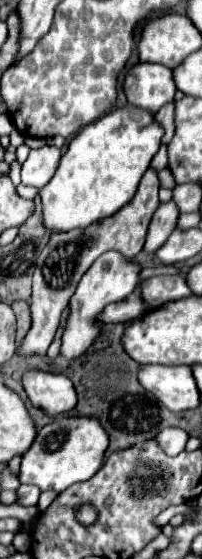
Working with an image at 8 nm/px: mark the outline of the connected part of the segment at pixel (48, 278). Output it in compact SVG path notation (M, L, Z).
M150 167L146 175L142 177L142 183L138 185L138 191L118 215L110 215L108 219L100 219L98 223L92 223L90 227L84 229L74 229L74 231L56 231L50 237L50 243L40 251L36 271L34 271L34 289L32 289L32 327L26 335L26 339L20 345L20 355L44 355L46 349L50 347L54 333L60 323L60 315L66 309L70 297L74 295L80 277L90 269L90 265L106 251L120 251L126 259L136 257L146 241L146 231L150 225L150 219L158 207L158 175Z

